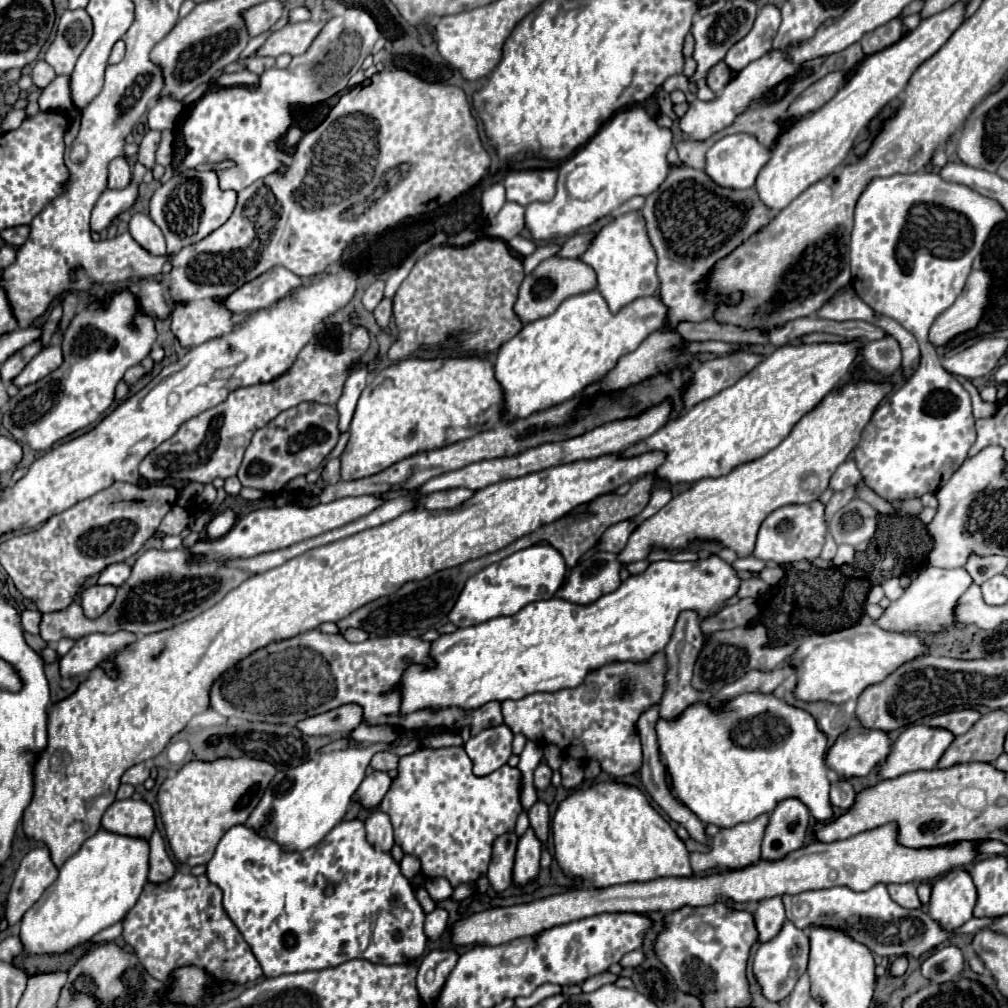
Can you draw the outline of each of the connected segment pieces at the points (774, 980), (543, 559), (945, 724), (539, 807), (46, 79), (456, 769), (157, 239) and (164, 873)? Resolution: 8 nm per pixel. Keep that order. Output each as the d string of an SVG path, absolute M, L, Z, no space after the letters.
M785 920L785 924L781 926L781 932L777 936L773 936L773 940L759 944L759 950L753 960L753 972L759 978L765 998L769 998L773 1002L787 998L791 994L793 986L797 984L799 974L803 974L807 970L807 960L809 960L809 936L803 930L795 928L793 922Z
M529 546L525 550L519 550L505 560L483 568L465 582L457 604L449 612L449 622L459 628L475 626L497 616L511 616L531 602L549 600L557 594L557 588L565 578L565 570L565 560L555 548Z
M953 710L953 712L945 712L939 716L933 716L929 720L929 726L933 728L945 728L949 732L953 732L955 736L965 734L977 720L981 718L981 714L977 710Z
M535 802L533 804L533 808L529 810L529 822L531 822L531 828L533 828L537 840L545 848L547 838L549 838L549 810L547 810L545 802Z
M37 60L33 66L33 72L31 72L31 78L37 88L45 88L55 78L55 72L53 72L53 68L49 68L49 64L45 64L45 60Z
M419 746L415 752L399 758L397 776L393 778L391 788L385 794L379 810L389 814L389 818L391 818L391 824L393 824L393 830L395 830L395 844L399 844L405 854L415 856L415 858L421 860L421 874L423 876L427 876L427 878L445 878L445 880L449 880L449 884L453 888L457 888L459 884L479 880L479 876L483 876L487 872L487 866L489 866L489 860L491 860L491 850L493 850L493 840L497 840L497 836L503 836L505 832L515 830L517 816L521 814L521 782L523 782L523 776L519 772L519 768L513 768L509 764L503 764L501 768L497 768L497 772L491 772L489 776L473 776L473 762L469 760L463 746L449 746L449 748L425 748L425 746Z
M135 214L129 222L131 236L151 254L151 256L165 256L165 238L163 232L153 226L153 220L145 214Z
M159 830L153 832L149 840L149 882L165 882L175 874L175 864L169 860L167 850L163 846L163 838Z

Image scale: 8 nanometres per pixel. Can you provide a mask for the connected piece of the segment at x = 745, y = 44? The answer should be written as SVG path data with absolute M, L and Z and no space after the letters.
M773 4L763 6L757 14L751 32L745 38L741 38L737 44L733 44L733 48L729 48L725 56L725 64L731 70L739 72L745 66L749 66L753 60L765 56L771 50L771 42L779 24L781 24L779 8Z

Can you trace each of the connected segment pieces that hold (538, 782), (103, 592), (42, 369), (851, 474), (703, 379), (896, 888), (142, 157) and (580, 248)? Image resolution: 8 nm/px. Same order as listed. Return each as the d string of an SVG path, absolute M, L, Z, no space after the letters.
M539 764L533 772L533 784L537 790L545 790L551 784L551 768L547 764Z
M95 584L81 592L81 606L85 610L85 616L89 616L91 620L101 616L101 612L105 612L105 608L109 608L109 604L113 604L113 600L115 600L113 586L97 586Z
M47 346L47 348L43 348L43 350L21 370L21 374L17 374L11 382L13 382L17 388L23 388L23 386L27 386L27 384L33 384L33 382L41 380L43 376L47 376L49 372L53 372L61 362L63 362L61 348L59 348L59 346Z
M847 460L847 462L843 462L843 464L835 470L835 474L831 476L829 488L831 488L833 492L839 492L839 490L845 490L847 486L857 484L859 480L861 480L861 474L859 474L855 462L853 462L853 460Z
M737 352L721 358L703 362L693 374L691 386L683 392L683 402L687 408L715 396L717 392L733 386L739 378L753 370L764 357L751 352Z
M887 884L887 890L889 890L889 896L903 908L921 908L921 902L917 898L917 890L913 884Z
M147 130L141 144L139 144L139 154L137 154L137 162L141 162L145 168L153 168L155 164L155 150L159 146L161 140L161 132L157 130Z
M595 230L573 234L571 238L567 238L567 242L563 244L561 252L557 252L557 256L563 256L563 258L579 258L581 252L585 252L585 248L589 248L593 236L597 236Z

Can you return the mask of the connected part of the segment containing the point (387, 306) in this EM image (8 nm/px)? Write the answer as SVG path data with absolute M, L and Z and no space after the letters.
M381 300L373 314L375 314L377 324L385 330L385 328L387 328L387 324L389 324L389 320L391 320L391 300Z

